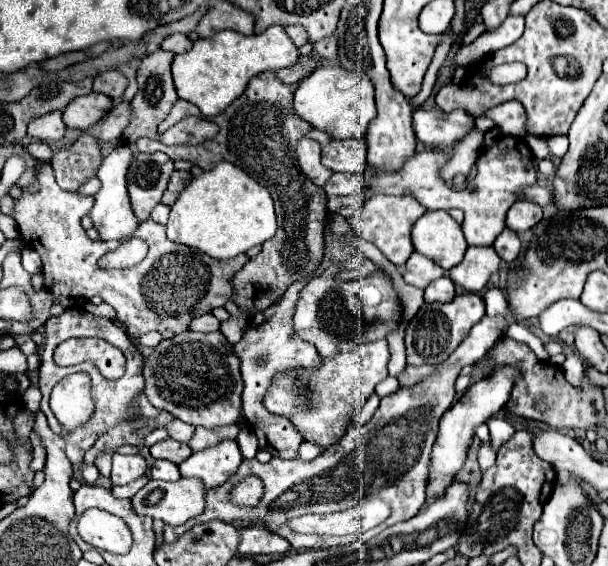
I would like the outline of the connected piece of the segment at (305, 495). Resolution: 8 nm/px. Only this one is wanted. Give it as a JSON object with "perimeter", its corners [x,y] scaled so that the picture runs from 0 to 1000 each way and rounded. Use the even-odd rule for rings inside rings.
{"perimeter":[[[796,558],[789,572],[783,572],[773,583],[770,597],[743,622],[743,629],[734,640],[720,647],[720,654],[707,668],[694,671],[678,686],[658,686],[651,696],[628,703],[618,735],[602,753],[576,756],[553,784],[539,788],[523,809],[500,816],[500,813],[464,813],[461,806],[451,806],[438,820],[424,816],[421,809],[401,813],[388,841],[382,841],[372,855],[339,869],[336,876],[339,898],[332,908],[313,915],[299,929],[270,929],[270,958],[286,958],[296,943],[313,936],[319,926],[365,919],[391,933],[434,926],[447,940],[470,951],[487,972],[530,968],[530,961],[503,961],[500,954],[503,947],[480,940],[474,919],[500,908],[536,908],[536,905],[572,901],[589,887],[595,887],[595,880],[605,880],[628,866],[632,866],[632,887],[645,901],[641,912],[632,919],[632,933],[674,919],[697,894],[707,795],[717,777],[720,746],[747,710],[750,700],[747,675],[763,647],[783,643],[803,625],[813,604],[832,587],[836,572],[839,572],[836,562]],[[612,760],[632,760],[632,767],[612,767]],[[605,767],[612,767],[612,781],[605,781]],[[408,841],[421,841],[434,852],[434,873],[424,894],[418,898],[388,894],[378,883],[382,862]]]}

